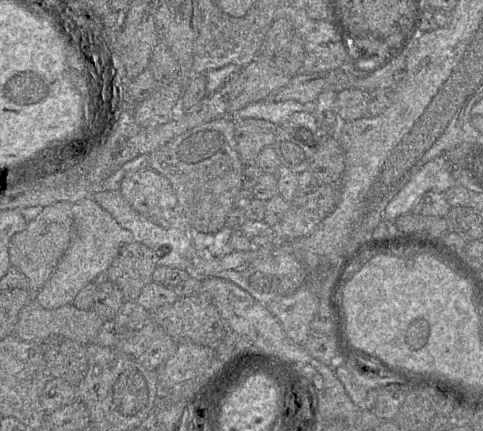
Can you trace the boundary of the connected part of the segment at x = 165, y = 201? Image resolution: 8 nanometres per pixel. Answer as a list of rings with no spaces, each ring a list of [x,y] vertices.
[[[151,168],[127,173],[118,192],[145,217],[177,208],[177,197],[171,183]]]

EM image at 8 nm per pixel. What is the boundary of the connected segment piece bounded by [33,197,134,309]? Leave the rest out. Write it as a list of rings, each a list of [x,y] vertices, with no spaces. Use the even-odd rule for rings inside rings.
[[[93,197],[72,204],[73,237],[47,283],[34,299],[45,309],[57,309],[72,304],[77,294],[89,283],[103,276],[116,258],[120,248],[134,241],[133,234],[121,227]]]

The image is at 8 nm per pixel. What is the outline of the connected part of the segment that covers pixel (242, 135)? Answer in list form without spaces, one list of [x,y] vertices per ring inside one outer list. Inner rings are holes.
[[[235,119],[236,149],[244,165],[255,165],[261,150],[272,146],[277,125],[262,119]]]

